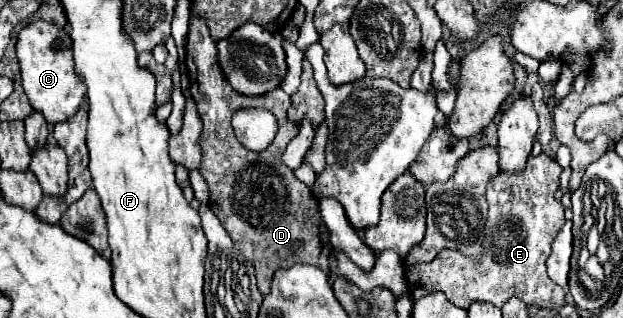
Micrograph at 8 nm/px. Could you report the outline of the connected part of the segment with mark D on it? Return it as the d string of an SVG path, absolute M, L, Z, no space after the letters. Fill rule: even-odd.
M202 19L192 21L186 43L186 65L192 83L192 99L202 119L202 135L198 141L202 161L198 171L208 183L208 205L228 231L238 251L242 251L242 255L246 255L246 259L254 263L258 291L262 295L268 295L274 271L280 267L292 267L296 263L316 265L326 275L330 275L328 257L332 253L332 247L330 235L326 235L326 227L322 227L318 215L318 201L314 199L310 189L300 179L296 179L292 169L282 163L286 145L298 135L296 123L286 115L290 97L280 87L264 97L246 97L236 93L230 83L226 83L226 77L218 67L216 43L214 39L210 39L208 27L206 23L202 23ZM248 107L258 107L274 113L280 125L274 143L262 153L244 149L244 145L236 141L234 129L230 125L232 115Z

